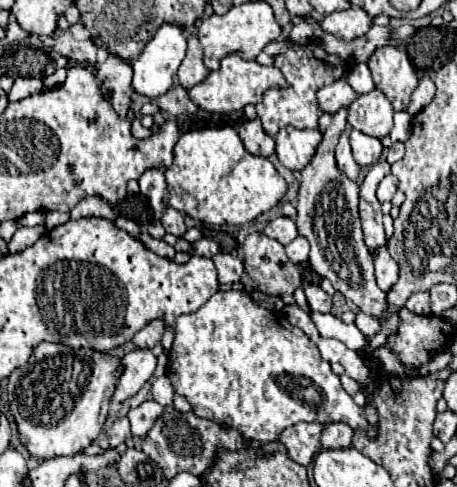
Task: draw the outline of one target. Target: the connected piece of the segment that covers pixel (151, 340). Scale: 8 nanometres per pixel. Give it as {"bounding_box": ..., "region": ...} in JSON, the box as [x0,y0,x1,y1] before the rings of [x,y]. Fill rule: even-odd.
{"bounding_box":[132,318,164,348],"region":[[[156,318],[156,320],[150,320],[148,326],[144,326],[138,334],[134,334],[132,342],[140,348],[152,348],[156,342],[160,342],[162,334],[164,334],[164,320]]]}

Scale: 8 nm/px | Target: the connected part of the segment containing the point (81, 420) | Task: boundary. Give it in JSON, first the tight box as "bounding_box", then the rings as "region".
{"bounding_box":[8,342,124,460],"region":[[[40,342],[38,348],[32,352],[30,360],[24,366],[16,368],[8,378],[10,412],[16,420],[20,442],[28,448],[32,456],[42,460],[48,460],[54,456],[74,456],[82,452],[100,434],[108,416],[112,394],[116,390],[116,384],[122,372],[124,372],[124,364],[118,356],[104,354],[94,348],[74,350],[66,344]]]}

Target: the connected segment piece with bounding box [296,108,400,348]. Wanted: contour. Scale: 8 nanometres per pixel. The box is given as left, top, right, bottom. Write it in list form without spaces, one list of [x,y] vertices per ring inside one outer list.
[[[346,108],[338,110],[332,118],[332,124],[324,132],[324,138],[310,160],[310,164],[300,172],[300,190],[298,190],[298,216],[296,226],[300,236],[304,236],[310,242],[310,264],[312,268],[332,282],[332,286],[342,292],[348,300],[352,300],[362,312],[382,320],[382,328],[378,334],[370,338],[372,348],[382,348],[392,334],[398,332],[400,316],[394,312],[390,318],[384,318],[384,312],[388,310],[386,294],[378,288],[374,278],[374,262],[364,246],[362,240],[362,228],[358,218],[358,196],[360,186],[358,182],[350,180],[340,172],[334,160],[334,148],[338,142],[338,136],[346,128]]]

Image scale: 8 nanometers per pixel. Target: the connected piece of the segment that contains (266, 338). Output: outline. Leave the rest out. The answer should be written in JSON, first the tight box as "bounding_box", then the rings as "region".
{"bounding_box":[168,290,376,442],"region":[[[224,290],[218,292],[218,304],[206,304],[202,306],[196,314],[182,314],[176,324],[174,324],[174,330],[176,330],[176,336],[174,336],[174,344],[172,344],[172,350],[170,350],[170,368],[168,368],[168,376],[172,380],[172,386],[178,394],[182,394],[188,404],[192,406],[192,410],[200,416],[200,418],[206,418],[206,420],[214,420],[214,422],[220,422],[220,424],[226,424],[226,426],[232,426],[236,430],[240,430],[246,438],[250,440],[258,440],[258,442],[274,442],[280,432],[288,426],[294,426],[298,422],[318,422],[318,424],[324,424],[324,422],[344,422],[352,428],[362,428],[368,432],[368,436],[376,436],[376,428],[364,420],[362,416],[362,408],[354,404],[352,396],[342,388],[340,384],[340,378],[332,372],[332,366],[330,362],[324,362],[320,352],[318,352],[318,346],[296,326],[292,326],[286,318],[278,316],[276,312],[272,310],[266,310],[264,306],[256,304],[250,296],[246,296],[244,292],[240,290],[232,290],[230,296],[228,292],[224,294]]]}

